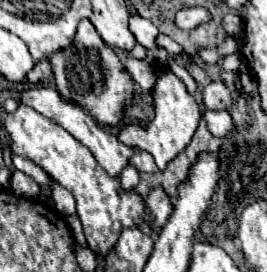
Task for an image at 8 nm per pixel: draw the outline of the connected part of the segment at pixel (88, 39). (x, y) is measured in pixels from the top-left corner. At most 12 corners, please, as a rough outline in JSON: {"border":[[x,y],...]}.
{"border":[[80,22],[76,58],[50,56],[58,92],[98,124],[134,96],[124,62]]}

